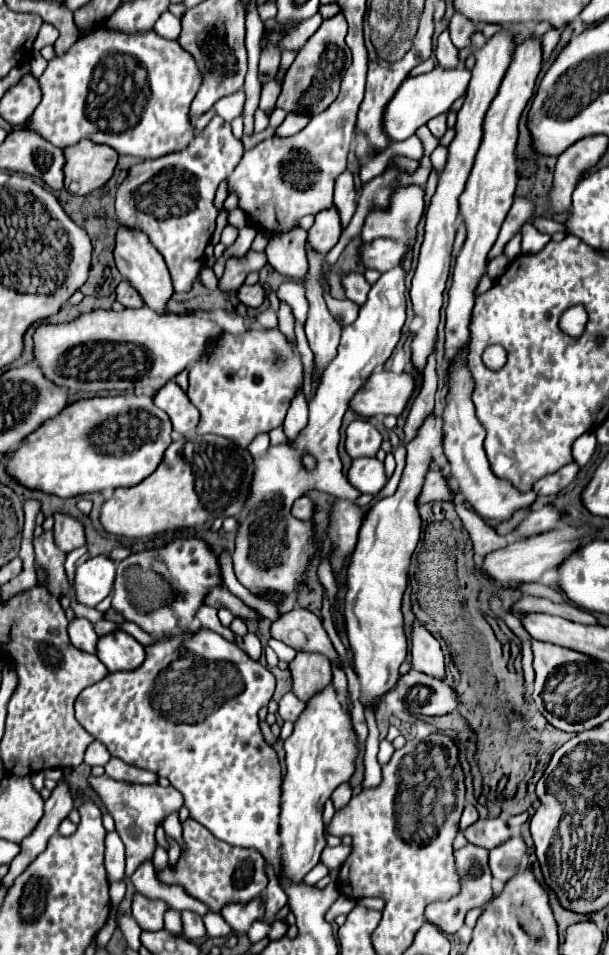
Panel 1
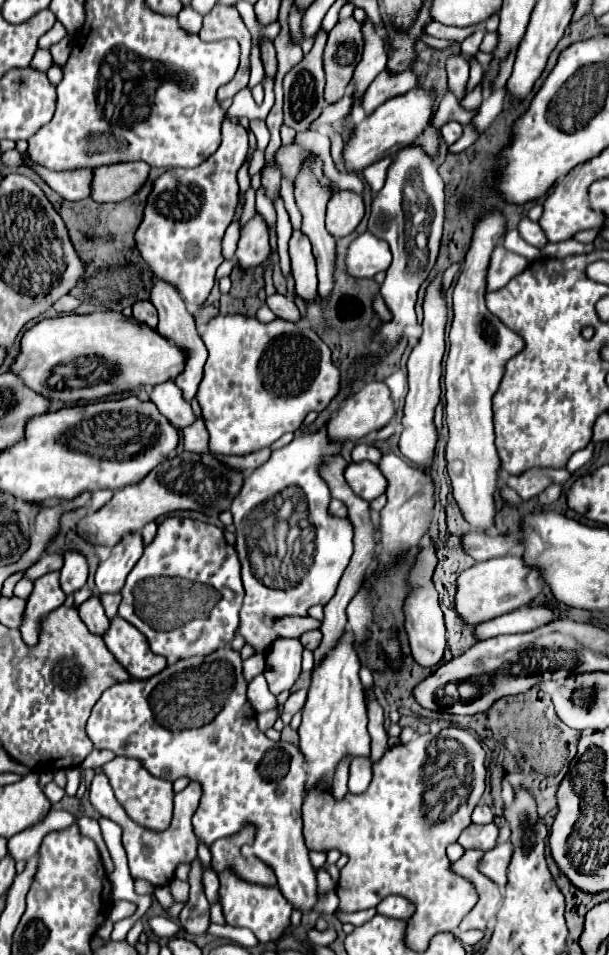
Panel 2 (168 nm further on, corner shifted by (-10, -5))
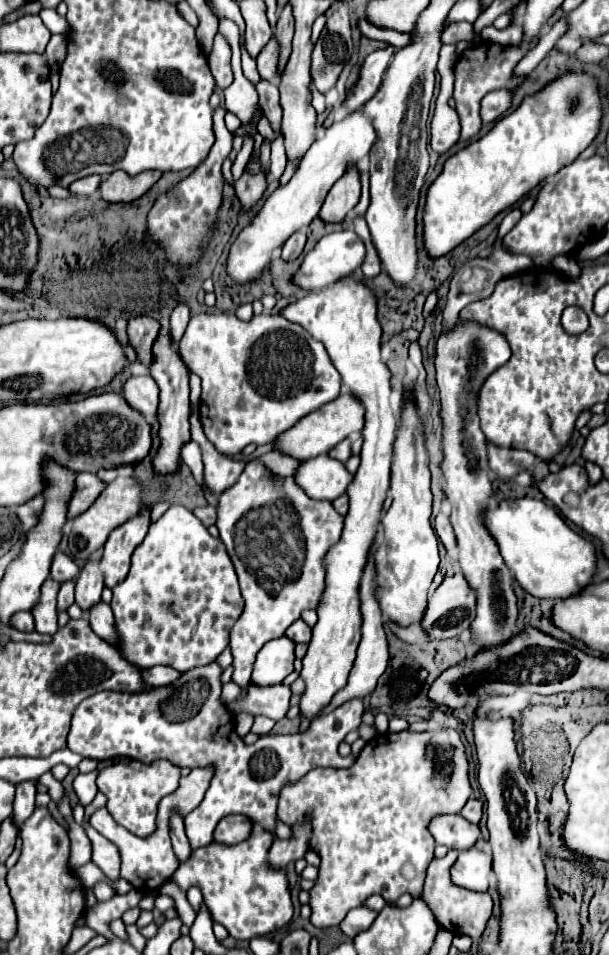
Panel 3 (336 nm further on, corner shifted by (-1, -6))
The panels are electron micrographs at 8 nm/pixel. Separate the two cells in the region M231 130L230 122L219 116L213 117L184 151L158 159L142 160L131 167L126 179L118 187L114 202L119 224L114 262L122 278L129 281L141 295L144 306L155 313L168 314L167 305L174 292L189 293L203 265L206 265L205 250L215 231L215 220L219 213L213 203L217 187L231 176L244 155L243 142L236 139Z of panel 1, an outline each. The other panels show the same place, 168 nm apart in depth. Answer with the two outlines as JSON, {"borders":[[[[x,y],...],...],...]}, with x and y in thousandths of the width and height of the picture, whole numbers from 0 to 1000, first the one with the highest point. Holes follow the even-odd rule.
{"borders":[[[[350,123],[302,158],[233,168],[215,175],[194,196],[187,212],[194,235],[241,246],[271,272],[286,306],[310,307],[338,277],[337,262],[360,223],[350,213],[356,196],[379,184],[401,162],[399,149],[379,136],[378,128]]],[[[195,236],[190,245],[187,274],[200,291],[212,294],[212,297],[232,309],[236,320],[245,321],[255,328],[276,329],[274,319],[286,308],[281,287],[278,287],[264,265],[251,259],[238,244]]]]}

